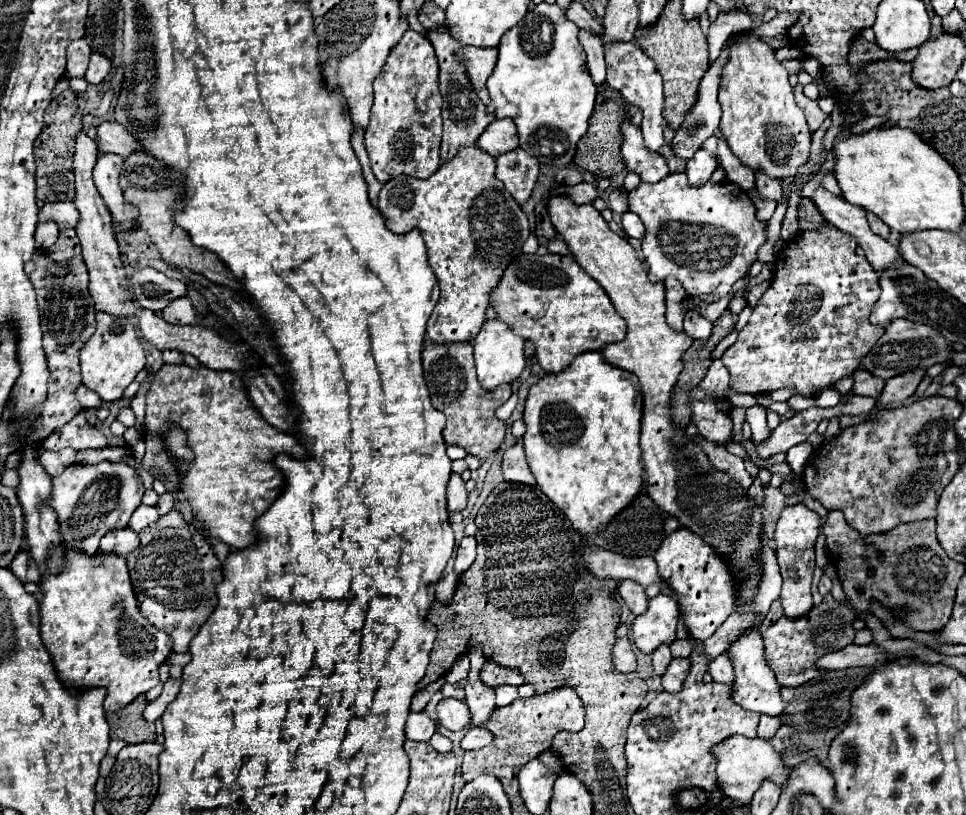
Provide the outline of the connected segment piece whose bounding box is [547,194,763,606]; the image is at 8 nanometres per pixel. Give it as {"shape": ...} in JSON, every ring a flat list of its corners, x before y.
{"shape":[[551,194,547,198,547,212,557,234,565,240,575,260,589,276,593,276,593,280,603,286,615,310,627,322,625,338,621,342,607,344,601,354,609,364,629,370,639,378,643,396,639,444,643,452,647,494,659,504,661,510,677,516,681,526,691,528,695,534,703,536,711,548,731,560,733,570,741,580,741,606,753,598,761,576,759,534,763,516,759,506,747,498,747,492,739,488,739,484,727,474,711,468,707,456,699,452,695,444,691,444,691,436,671,424,669,394,683,368,681,358,693,344,693,338,683,332,673,332,667,326,663,284,649,282,647,270,637,252,625,238,611,232,595,206,577,206,571,198,567,198,567,194]]}

